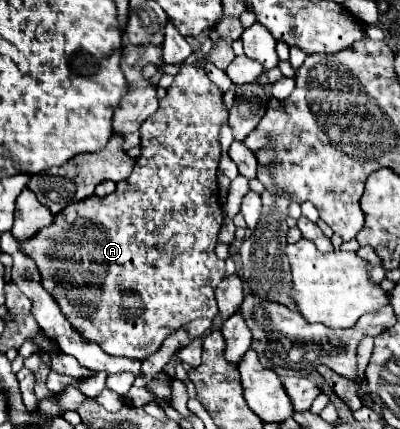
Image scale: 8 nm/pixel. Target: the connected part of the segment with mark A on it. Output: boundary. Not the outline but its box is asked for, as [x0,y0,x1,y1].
[17,64,229,360]

